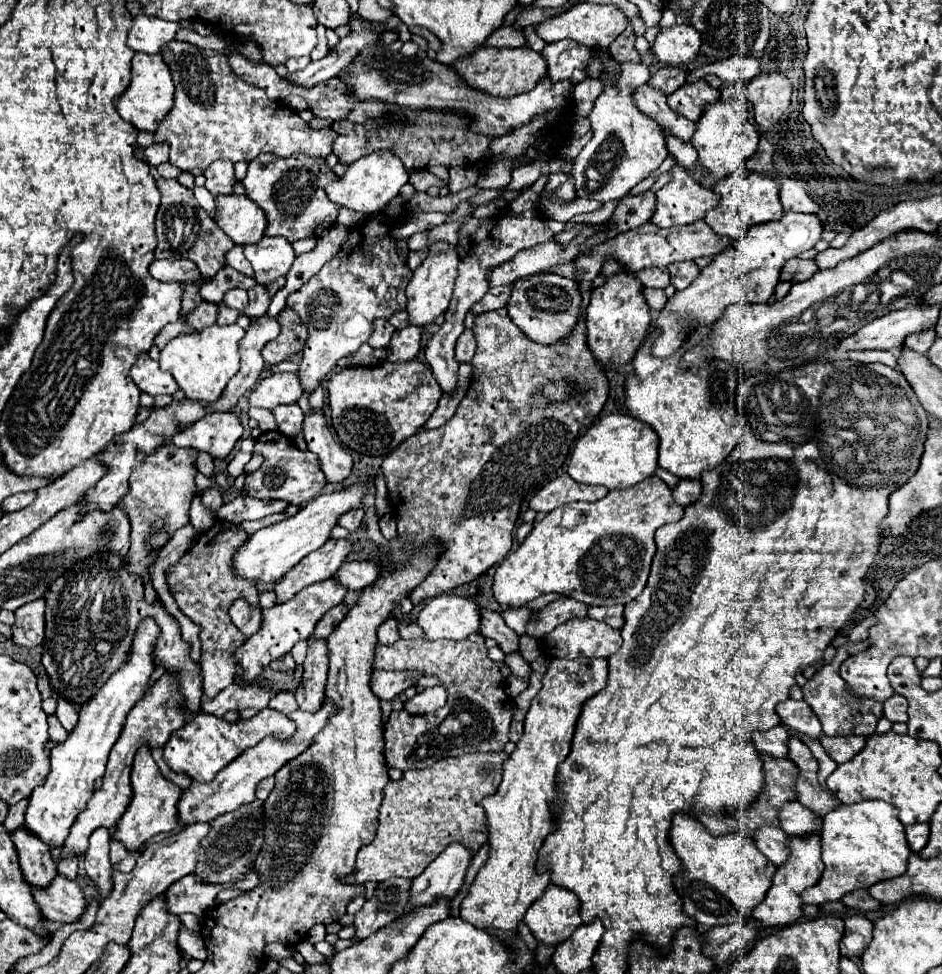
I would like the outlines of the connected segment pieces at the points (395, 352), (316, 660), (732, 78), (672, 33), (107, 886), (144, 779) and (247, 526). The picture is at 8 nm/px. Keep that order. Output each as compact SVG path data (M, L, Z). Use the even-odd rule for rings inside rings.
M407 326L403 330L395 330L387 346L387 360L389 362L413 360L419 352L419 340L421 340L421 328Z
M309 638L309 650L307 658L303 662L303 684L295 692L297 704L301 710L317 710L321 706L321 700L325 698L325 680L329 670L329 658L327 658L327 640Z
M733 56L721 62L711 62L695 68L689 76L687 82L695 82L705 78L707 74L715 74L723 82L749 82L759 74L759 60L755 56Z
M677 22L671 28L661 28L651 50L659 62L683 66L699 56L701 36L687 22Z
M99 828L89 840L85 854L85 872L95 882L101 898L107 898L113 892L113 868L109 862L109 832Z
M139 748L133 762L131 772L131 786L133 786L133 800L127 806L127 812L117 822L117 830L113 834L113 840L119 840L129 852L143 852L147 848L147 840L161 832L171 832L181 824L177 816L177 802L181 798L181 790L165 780L157 768L157 764L151 758L151 752L147 748Z
M271 514L271 516L265 516L261 520L255 520L255 522L241 522L241 528L247 532L247 536L253 536L253 532L269 526L269 524L275 524L275 522L281 522L285 516L283 514Z

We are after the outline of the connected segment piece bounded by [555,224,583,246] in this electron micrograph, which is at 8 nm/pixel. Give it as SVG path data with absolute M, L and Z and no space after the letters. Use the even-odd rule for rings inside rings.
M575 224L571 230L565 230L565 232L561 232L561 234L555 234L555 244L571 244L573 242L573 238L577 236L577 232L581 230L581 226L583 224Z

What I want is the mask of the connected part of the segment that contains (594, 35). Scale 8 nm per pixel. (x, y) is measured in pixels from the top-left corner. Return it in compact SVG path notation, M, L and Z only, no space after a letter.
M583 2L583 4L573 6L571 10L567 10L561 16L555 16L555 18L549 18L549 20L541 22L537 26L537 34L545 42L557 42L557 40L569 38L569 40L575 40L579 44L585 44L587 48L605 50L627 28L627 24L629 24L629 18L623 14L623 10L619 6L615 6L615 4L589 4L589 2Z

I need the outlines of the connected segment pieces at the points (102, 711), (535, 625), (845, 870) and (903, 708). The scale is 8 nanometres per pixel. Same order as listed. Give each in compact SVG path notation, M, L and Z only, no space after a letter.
M143 620L135 632L129 662L115 676L111 676L111 680L107 680L107 684L97 692L97 696L93 696L93 700L89 700L81 708L79 722L73 732L67 736L65 742L51 750L51 772L45 784L31 792L23 822L23 828L35 834L49 848L61 848L65 844L77 814L81 812L81 808L85 808L89 796L95 790L95 780L101 778L105 772L109 752L119 738L125 716L147 692L147 680L155 670L151 656L157 636L159 628L155 626L155 620Z
M559 598L555 602L551 602L549 606L545 606L539 612L537 620L529 620L527 634L535 636L535 638L545 636L555 626L563 624L565 620L573 620L573 618L587 618L587 606L573 598Z
M861 800L853 806L839 806L839 810L829 812L823 818L823 830L821 830L821 848L823 848L823 862L825 870L821 880L813 886L807 888L801 894L801 900L805 904L825 904L833 900L841 900L845 894L853 892L855 888L869 888L881 880L889 880L895 876L901 876L907 870L907 858L911 854L903 824L899 822L899 812L893 804L883 802L883 800Z
M899 694L891 696L883 704L883 714L891 722L907 722L907 700Z

